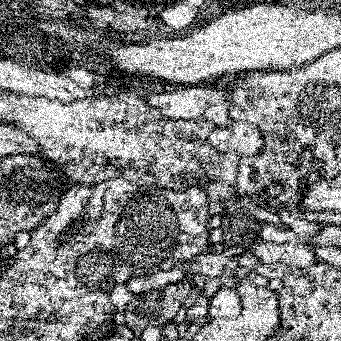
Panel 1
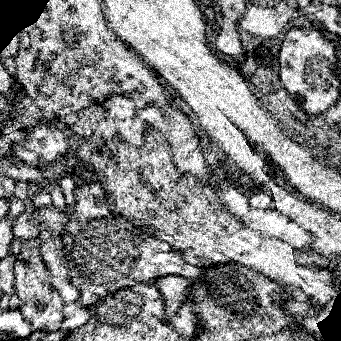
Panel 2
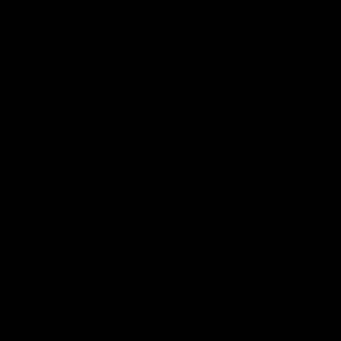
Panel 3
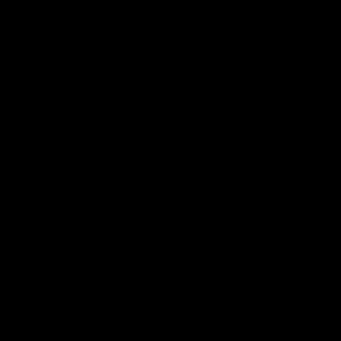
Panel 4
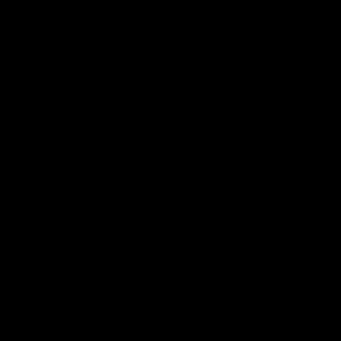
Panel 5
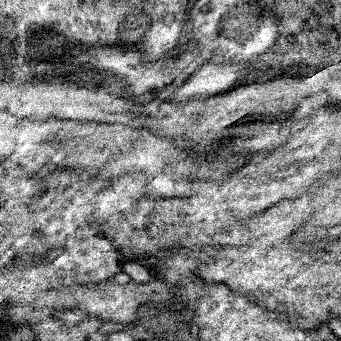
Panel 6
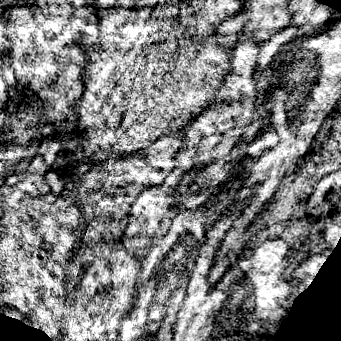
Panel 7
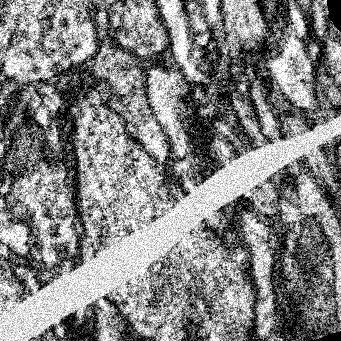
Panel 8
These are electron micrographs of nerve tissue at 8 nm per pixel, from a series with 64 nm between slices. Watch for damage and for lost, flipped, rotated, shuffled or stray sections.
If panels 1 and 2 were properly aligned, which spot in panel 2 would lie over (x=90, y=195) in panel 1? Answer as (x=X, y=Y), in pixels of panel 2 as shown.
(x=183, y=267)

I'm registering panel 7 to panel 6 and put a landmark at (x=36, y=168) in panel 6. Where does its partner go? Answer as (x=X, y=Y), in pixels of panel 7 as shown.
(x=128, y=333)

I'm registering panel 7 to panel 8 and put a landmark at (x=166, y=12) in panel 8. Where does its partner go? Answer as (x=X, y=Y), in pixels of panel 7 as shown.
(x=129, y=313)

